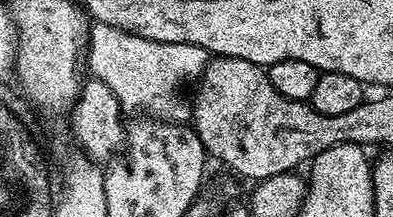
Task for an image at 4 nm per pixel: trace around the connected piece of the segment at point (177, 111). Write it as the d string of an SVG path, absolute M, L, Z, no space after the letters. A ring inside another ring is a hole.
M101 25L98 31L87 52L87 67L95 79L104 82L116 95L123 113L162 123L183 121L186 106L184 110L178 88L188 77L196 80L204 73L210 61L207 49L188 43L158 43L106 25Z

